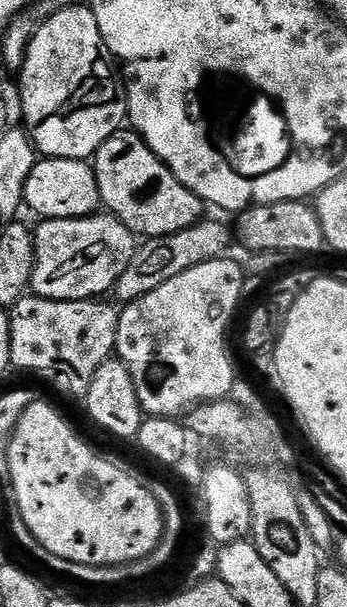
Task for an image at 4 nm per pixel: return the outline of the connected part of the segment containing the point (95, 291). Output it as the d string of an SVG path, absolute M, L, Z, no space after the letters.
M109 213L85 215L79 219L42 219L39 227L33 228L34 272L30 286L33 294L45 299L97 300L105 291L113 292L127 269L136 250L136 236L118 219Z

